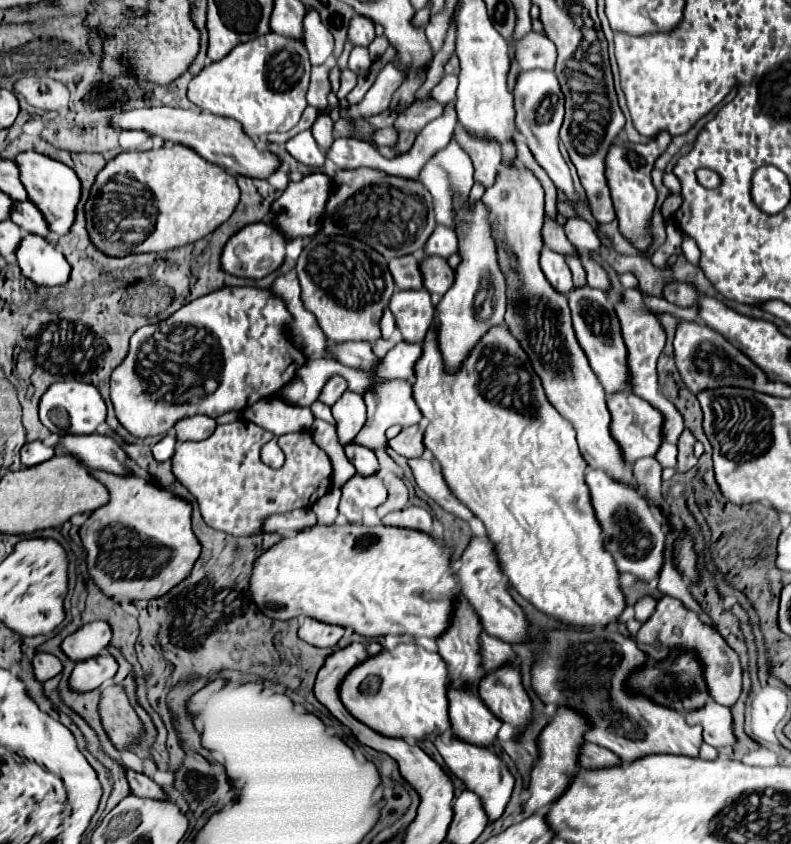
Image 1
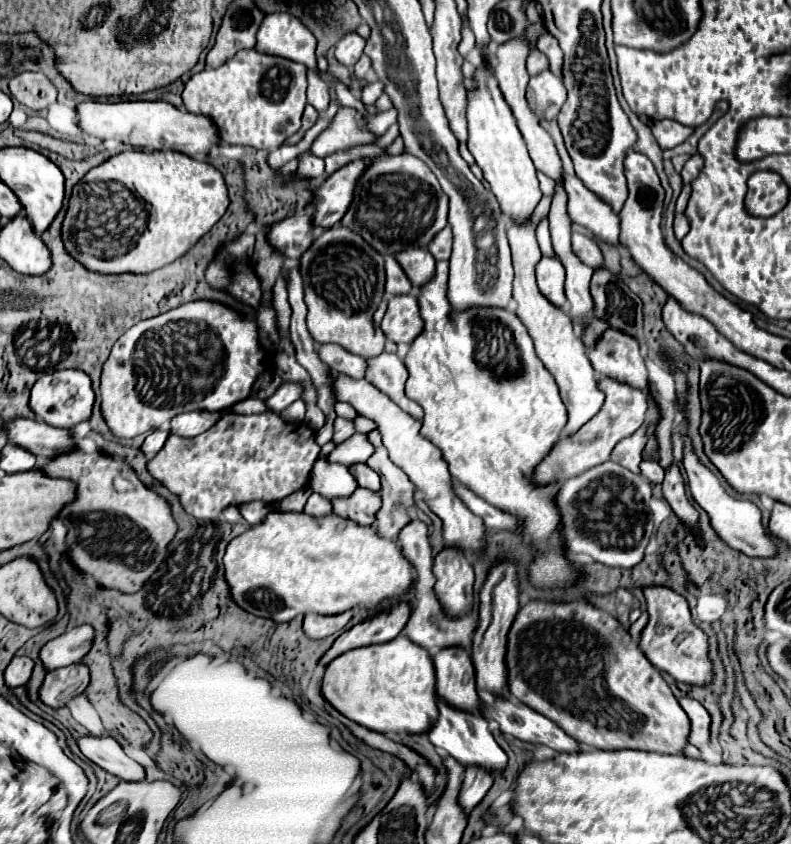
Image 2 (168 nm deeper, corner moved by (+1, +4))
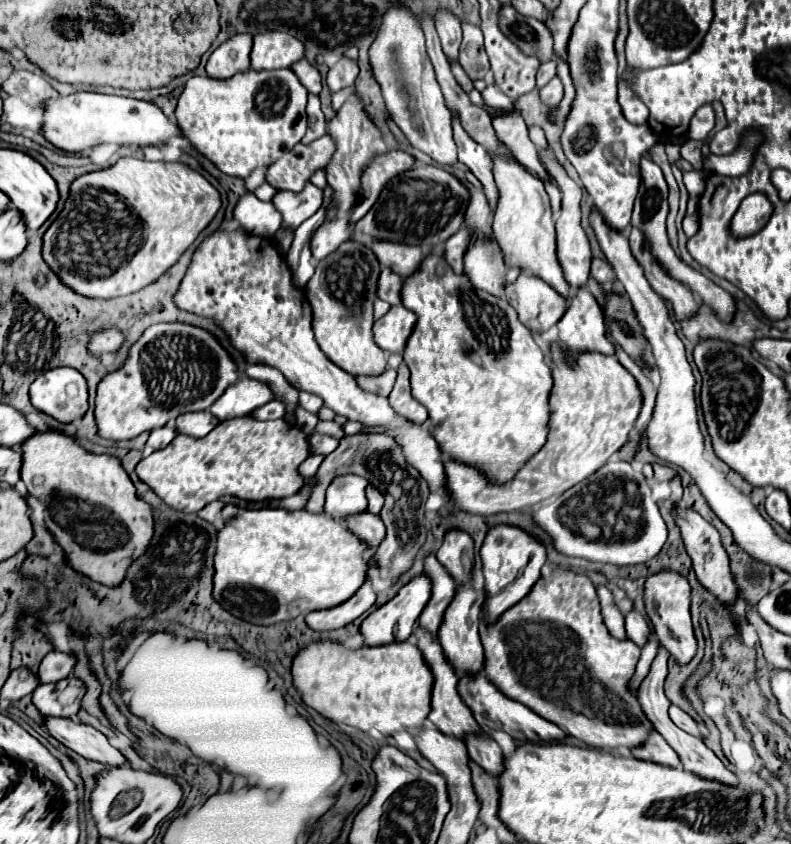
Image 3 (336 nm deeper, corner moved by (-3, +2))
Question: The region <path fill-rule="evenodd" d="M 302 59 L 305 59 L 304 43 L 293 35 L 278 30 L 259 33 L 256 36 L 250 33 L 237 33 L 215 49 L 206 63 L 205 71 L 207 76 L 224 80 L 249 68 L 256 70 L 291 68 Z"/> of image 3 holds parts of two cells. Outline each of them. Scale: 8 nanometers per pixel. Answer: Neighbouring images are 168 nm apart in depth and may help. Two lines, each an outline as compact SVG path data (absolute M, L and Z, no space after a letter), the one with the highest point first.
M267 31L253 36L253 47L250 54L251 68L256 70L271 70L291 68L294 63L305 59L305 46L300 39L282 31Z
M237 33L222 43L210 55L206 63L206 74L214 79L227 79L235 73L251 68L253 36L250 33Z

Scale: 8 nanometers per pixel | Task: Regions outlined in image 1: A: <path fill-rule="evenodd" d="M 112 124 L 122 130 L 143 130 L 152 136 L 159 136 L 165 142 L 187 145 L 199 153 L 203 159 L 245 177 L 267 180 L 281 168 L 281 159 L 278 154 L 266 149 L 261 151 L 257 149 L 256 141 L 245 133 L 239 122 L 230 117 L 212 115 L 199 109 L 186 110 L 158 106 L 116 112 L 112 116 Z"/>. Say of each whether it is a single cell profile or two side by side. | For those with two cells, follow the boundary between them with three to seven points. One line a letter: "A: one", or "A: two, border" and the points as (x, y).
A: one

